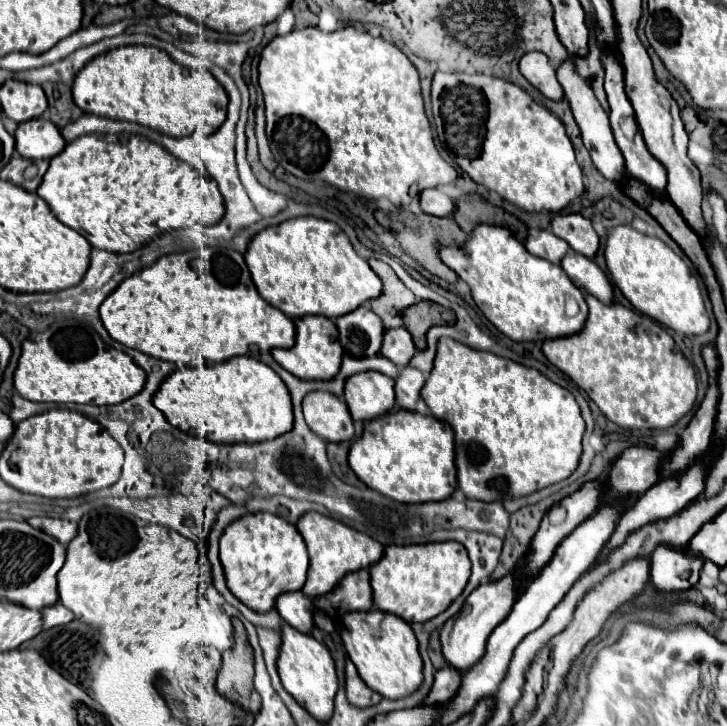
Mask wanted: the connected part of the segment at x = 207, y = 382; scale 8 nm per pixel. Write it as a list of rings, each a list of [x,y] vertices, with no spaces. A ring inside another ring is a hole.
[[[198,357],[194,365],[176,365],[174,373],[162,383],[162,387],[154,395],[154,405],[166,415],[166,419],[174,427],[182,431],[194,431],[198,437],[216,443],[268,441],[292,429],[294,423],[292,399],[288,395],[284,381],[268,365],[252,357],[232,357],[220,365],[214,365],[212,361],[206,361],[210,365],[201,364],[201,359],[202,357]]]

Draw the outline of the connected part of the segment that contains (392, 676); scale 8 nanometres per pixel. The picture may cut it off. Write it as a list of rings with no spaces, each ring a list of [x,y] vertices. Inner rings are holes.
[[[378,609],[348,613],[342,621],[342,641],[350,661],[356,665],[362,681],[384,699],[404,699],[412,695],[424,681],[422,657],[412,627],[392,615]]]

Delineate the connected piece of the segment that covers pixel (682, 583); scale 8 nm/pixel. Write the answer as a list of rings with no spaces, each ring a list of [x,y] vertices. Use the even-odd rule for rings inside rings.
[[[668,545],[658,547],[650,557],[650,583],[656,591],[688,591],[698,583],[698,573],[704,561]]]

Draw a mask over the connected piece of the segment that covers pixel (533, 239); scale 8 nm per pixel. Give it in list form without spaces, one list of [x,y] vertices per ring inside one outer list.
[[[532,231],[528,239],[524,241],[524,247],[536,255],[542,257],[550,263],[560,263],[562,257],[570,251],[568,243],[564,243],[560,237],[556,237],[552,231]]]

